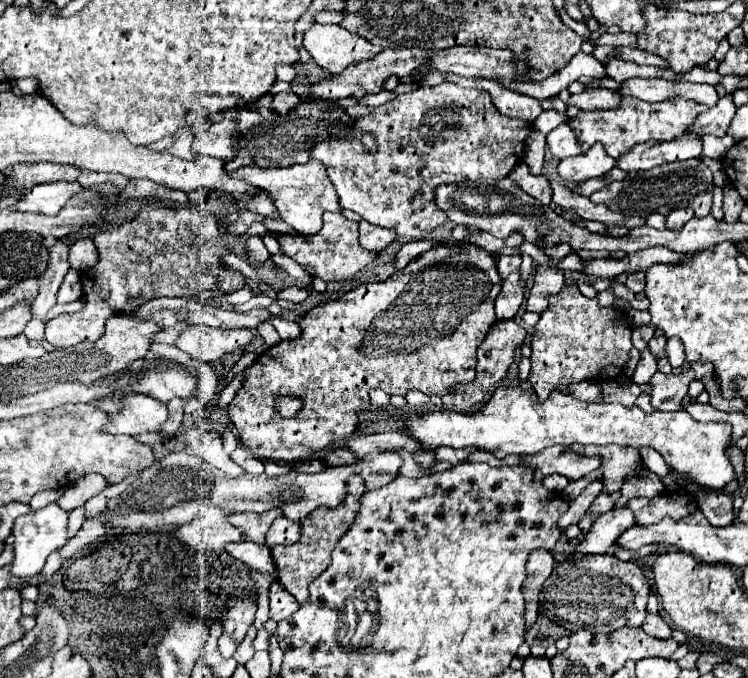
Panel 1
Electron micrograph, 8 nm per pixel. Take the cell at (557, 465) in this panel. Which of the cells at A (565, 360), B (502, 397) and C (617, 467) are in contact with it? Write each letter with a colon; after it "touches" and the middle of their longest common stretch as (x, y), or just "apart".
A: apart
B: touches (545, 448)
C: touches (585, 456)

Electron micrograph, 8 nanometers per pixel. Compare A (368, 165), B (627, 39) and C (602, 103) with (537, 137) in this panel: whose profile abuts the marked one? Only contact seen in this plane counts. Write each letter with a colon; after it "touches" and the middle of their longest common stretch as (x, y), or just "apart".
A: touches (525, 144)
B: apart
C: apart

